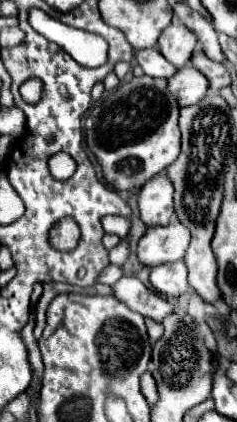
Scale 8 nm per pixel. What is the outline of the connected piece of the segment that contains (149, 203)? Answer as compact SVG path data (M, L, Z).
M155 175L139 191L139 217L151 225L167 225L173 217L173 185L165 175Z

